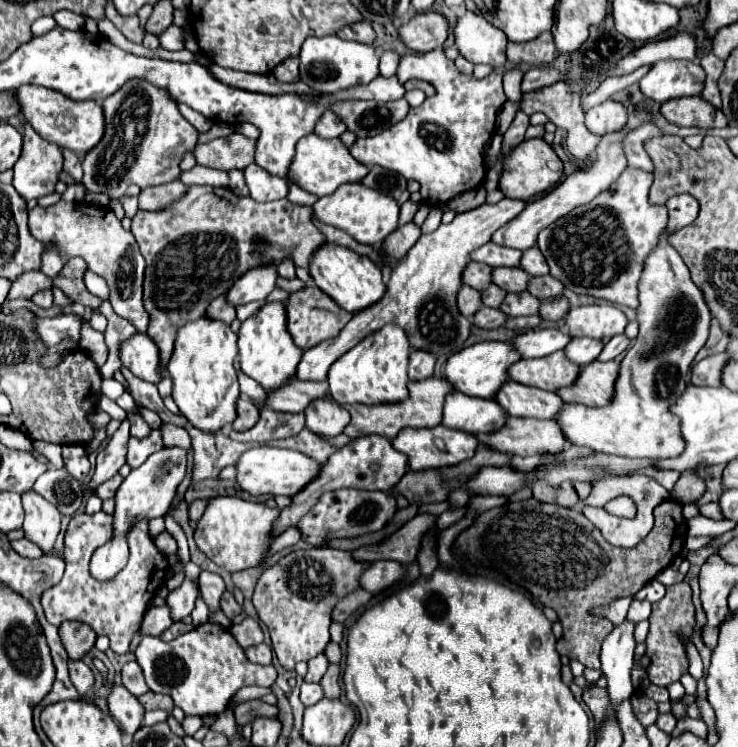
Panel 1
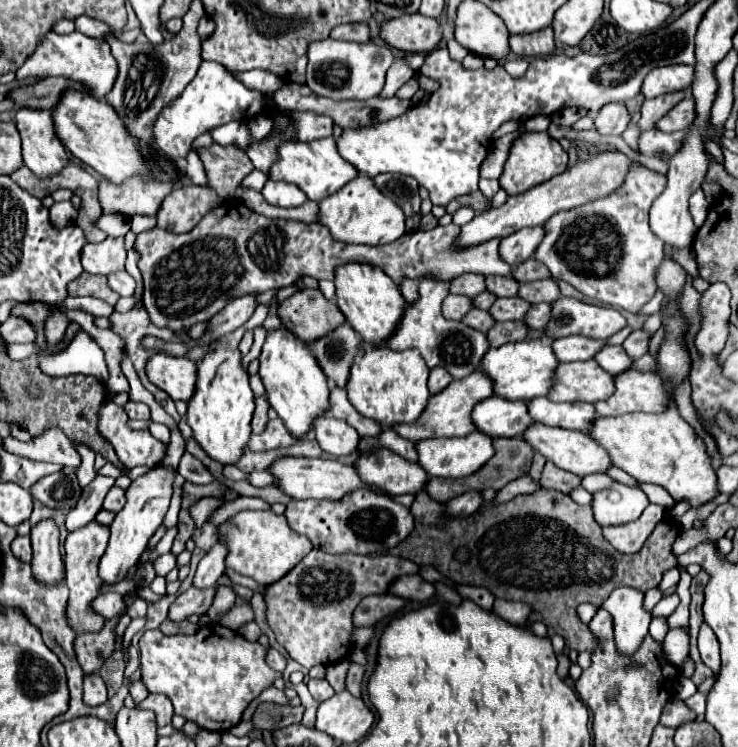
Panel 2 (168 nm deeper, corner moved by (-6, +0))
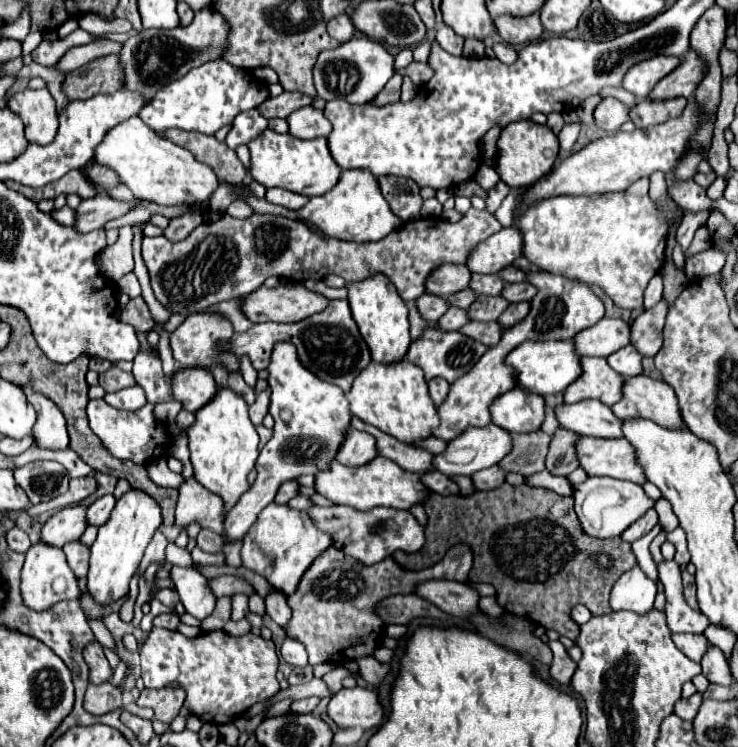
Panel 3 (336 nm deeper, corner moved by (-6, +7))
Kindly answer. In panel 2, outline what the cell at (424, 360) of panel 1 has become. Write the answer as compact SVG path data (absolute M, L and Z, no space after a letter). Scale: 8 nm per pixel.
M435 367L429 371L429 391L431 393L439 393L441 389L445 389L451 383L451 375L443 369L443 367Z

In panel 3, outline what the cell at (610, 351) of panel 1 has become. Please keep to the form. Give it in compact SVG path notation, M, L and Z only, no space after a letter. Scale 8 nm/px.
M665 298L659 300L653 308L645 310L637 316L631 328L631 342L643 356L655 356L663 346L663 324L667 316L667 302Z

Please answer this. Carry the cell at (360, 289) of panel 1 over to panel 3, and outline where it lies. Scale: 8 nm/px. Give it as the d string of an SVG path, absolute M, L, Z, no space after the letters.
M375 274L363 282L347 284L349 288L349 306L353 312L353 320L359 326L359 332L363 334L373 362L381 364L393 364L405 358L411 336L409 336L409 318L407 318L407 306L399 298L395 286L381 274Z

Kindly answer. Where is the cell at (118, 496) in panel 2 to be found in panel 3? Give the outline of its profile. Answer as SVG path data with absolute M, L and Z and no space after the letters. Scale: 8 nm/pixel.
M105 494L99 500L95 500L89 508L87 508L87 526L103 526L109 520L109 514L115 506L115 498L113 494Z

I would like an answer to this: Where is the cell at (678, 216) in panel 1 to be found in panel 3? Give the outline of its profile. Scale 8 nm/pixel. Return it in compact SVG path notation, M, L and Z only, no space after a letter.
M683 180L683 182L673 184L669 194L683 210L689 210L689 212L707 210L711 206L711 200L707 198L705 190L699 184L695 184L693 180Z

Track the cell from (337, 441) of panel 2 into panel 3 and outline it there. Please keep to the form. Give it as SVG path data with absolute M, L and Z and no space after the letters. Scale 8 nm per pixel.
M351 428L337 454L337 460L343 466L365 466L367 462L375 460L375 456L379 456L375 438L367 432L359 432L359 430Z

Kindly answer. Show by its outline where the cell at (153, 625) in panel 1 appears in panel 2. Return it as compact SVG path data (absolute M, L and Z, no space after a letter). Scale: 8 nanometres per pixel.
M195 587L187 589L185 593L181 593L171 603L167 619L179 623L179 621L185 621L191 615L203 615L203 613L207 613L207 609L209 609L209 605L213 601L213 595L215 595L215 589L205 589L205 591L199 591Z

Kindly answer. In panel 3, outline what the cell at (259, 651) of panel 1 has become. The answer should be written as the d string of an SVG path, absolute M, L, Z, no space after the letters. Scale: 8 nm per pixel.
M289 636L283 640L281 656L283 656L283 658L285 658L285 662L289 662L291 666L299 666L299 668L303 668L303 666L307 666L307 664L309 664L309 662L307 662L305 646L303 646L299 640L289 638Z

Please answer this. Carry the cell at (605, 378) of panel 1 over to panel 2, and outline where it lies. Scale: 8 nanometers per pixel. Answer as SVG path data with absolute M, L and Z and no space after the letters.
M627 369L615 377L615 393L607 401L595 403L597 417L623 415L633 411L659 413L667 405L663 393L663 383L655 373L641 373L637 369Z

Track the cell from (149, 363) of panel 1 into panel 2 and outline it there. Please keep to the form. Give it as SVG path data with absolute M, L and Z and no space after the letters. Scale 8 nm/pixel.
M155 353L145 363L145 373L153 385L163 389L171 399L189 401L195 389L195 363L187 357Z

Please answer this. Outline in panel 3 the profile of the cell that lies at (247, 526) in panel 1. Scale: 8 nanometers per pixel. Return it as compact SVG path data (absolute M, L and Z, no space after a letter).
M271 502L261 510L259 518L245 534L241 558L245 568L267 578L267 582L275 590L283 594L293 594L297 590L299 578L307 572L307 566L311 566L311 562L331 546L333 546L331 534L319 530L305 510L299 512L289 506L279 506Z

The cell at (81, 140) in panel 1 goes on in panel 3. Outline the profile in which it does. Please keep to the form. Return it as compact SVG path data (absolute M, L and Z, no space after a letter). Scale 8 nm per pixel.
M133 116L127 122L109 130L95 150L95 160L113 168L119 174L121 182L131 188L131 192L139 200L159 206L209 204L211 194L219 186L219 178L207 164L197 162L191 152L153 132L149 126L143 124L139 116Z

